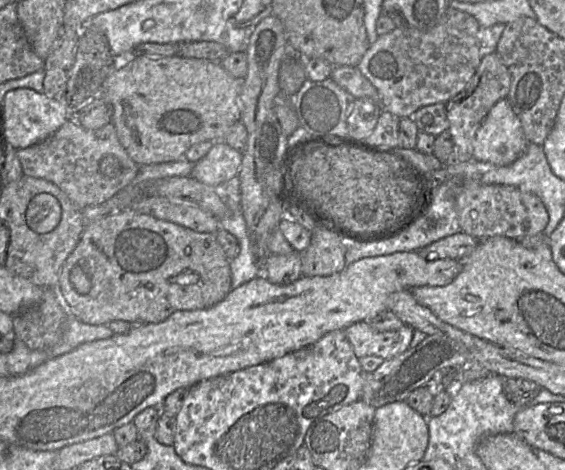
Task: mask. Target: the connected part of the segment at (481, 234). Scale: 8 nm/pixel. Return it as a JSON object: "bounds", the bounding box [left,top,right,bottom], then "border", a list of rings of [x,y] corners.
{"bounds":[456,182,549,240],"border":[[[464,182],[456,197],[456,209],[461,232],[477,239],[504,236],[520,240],[542,233],[549,222],[547,209],[537,195],[509,185]]]}

